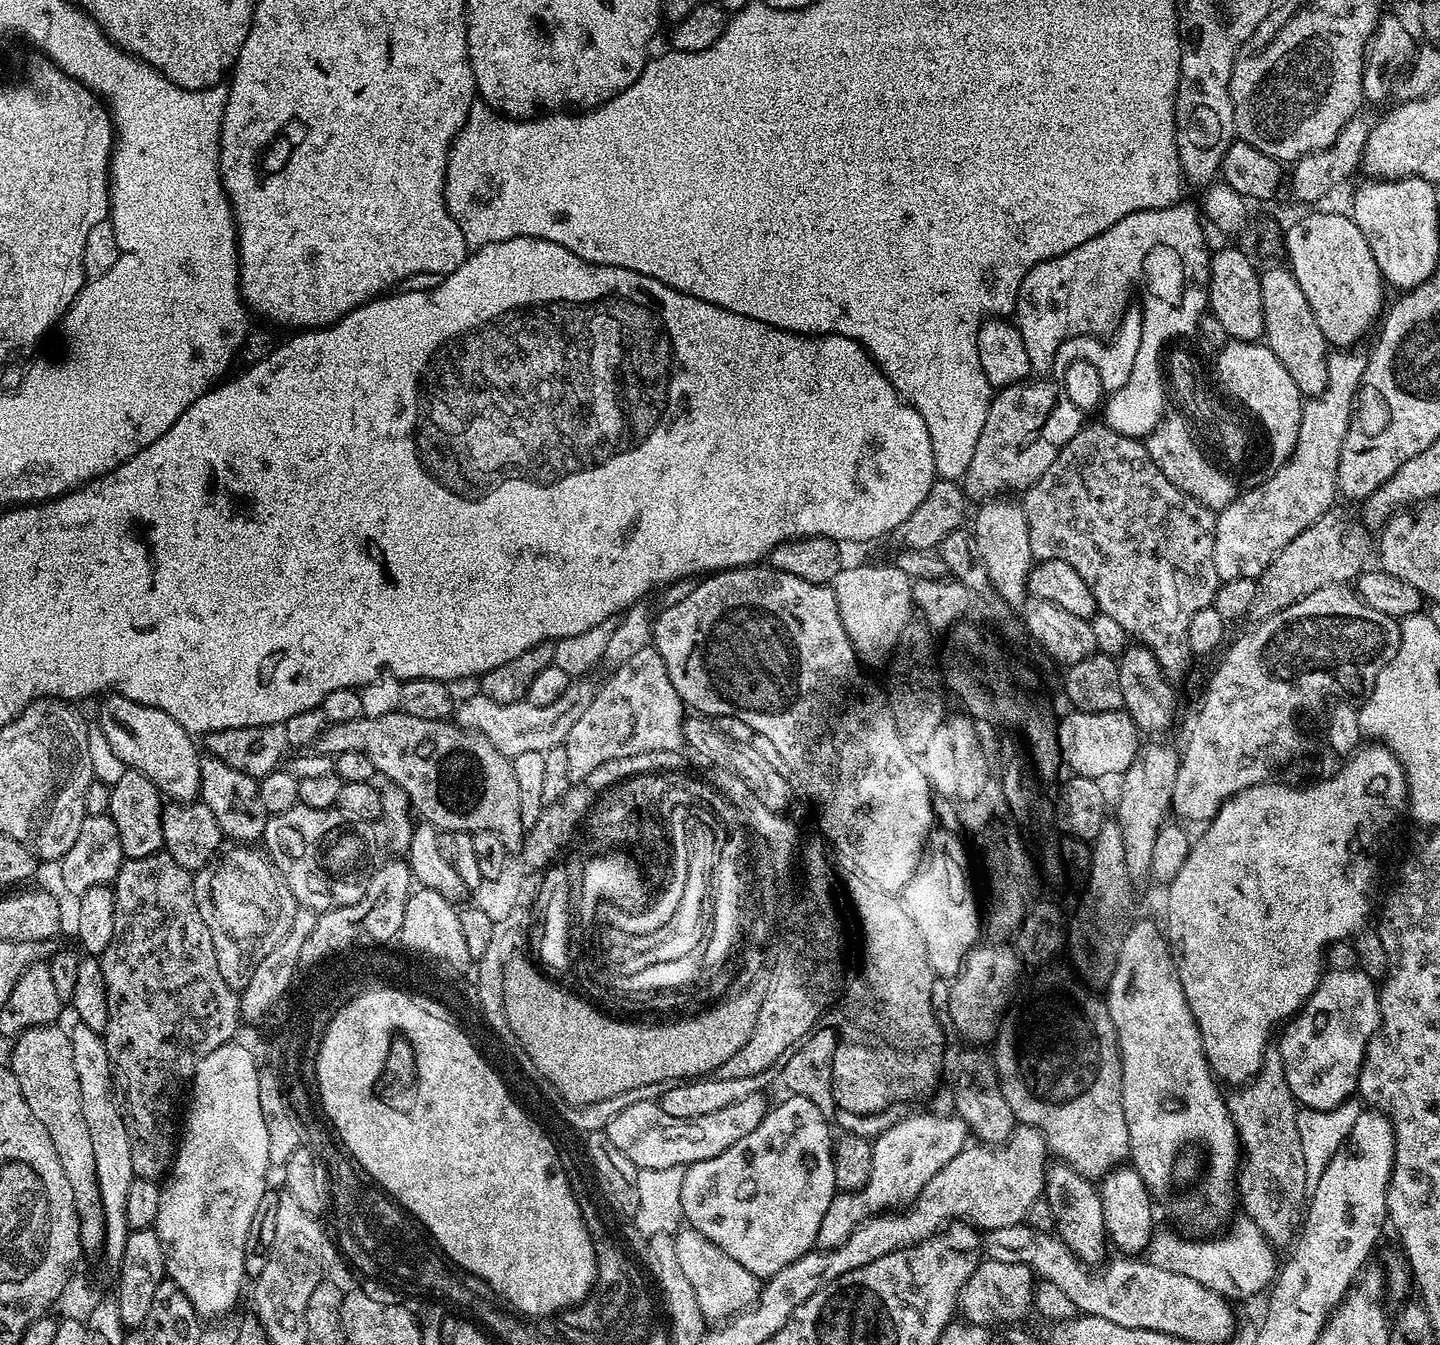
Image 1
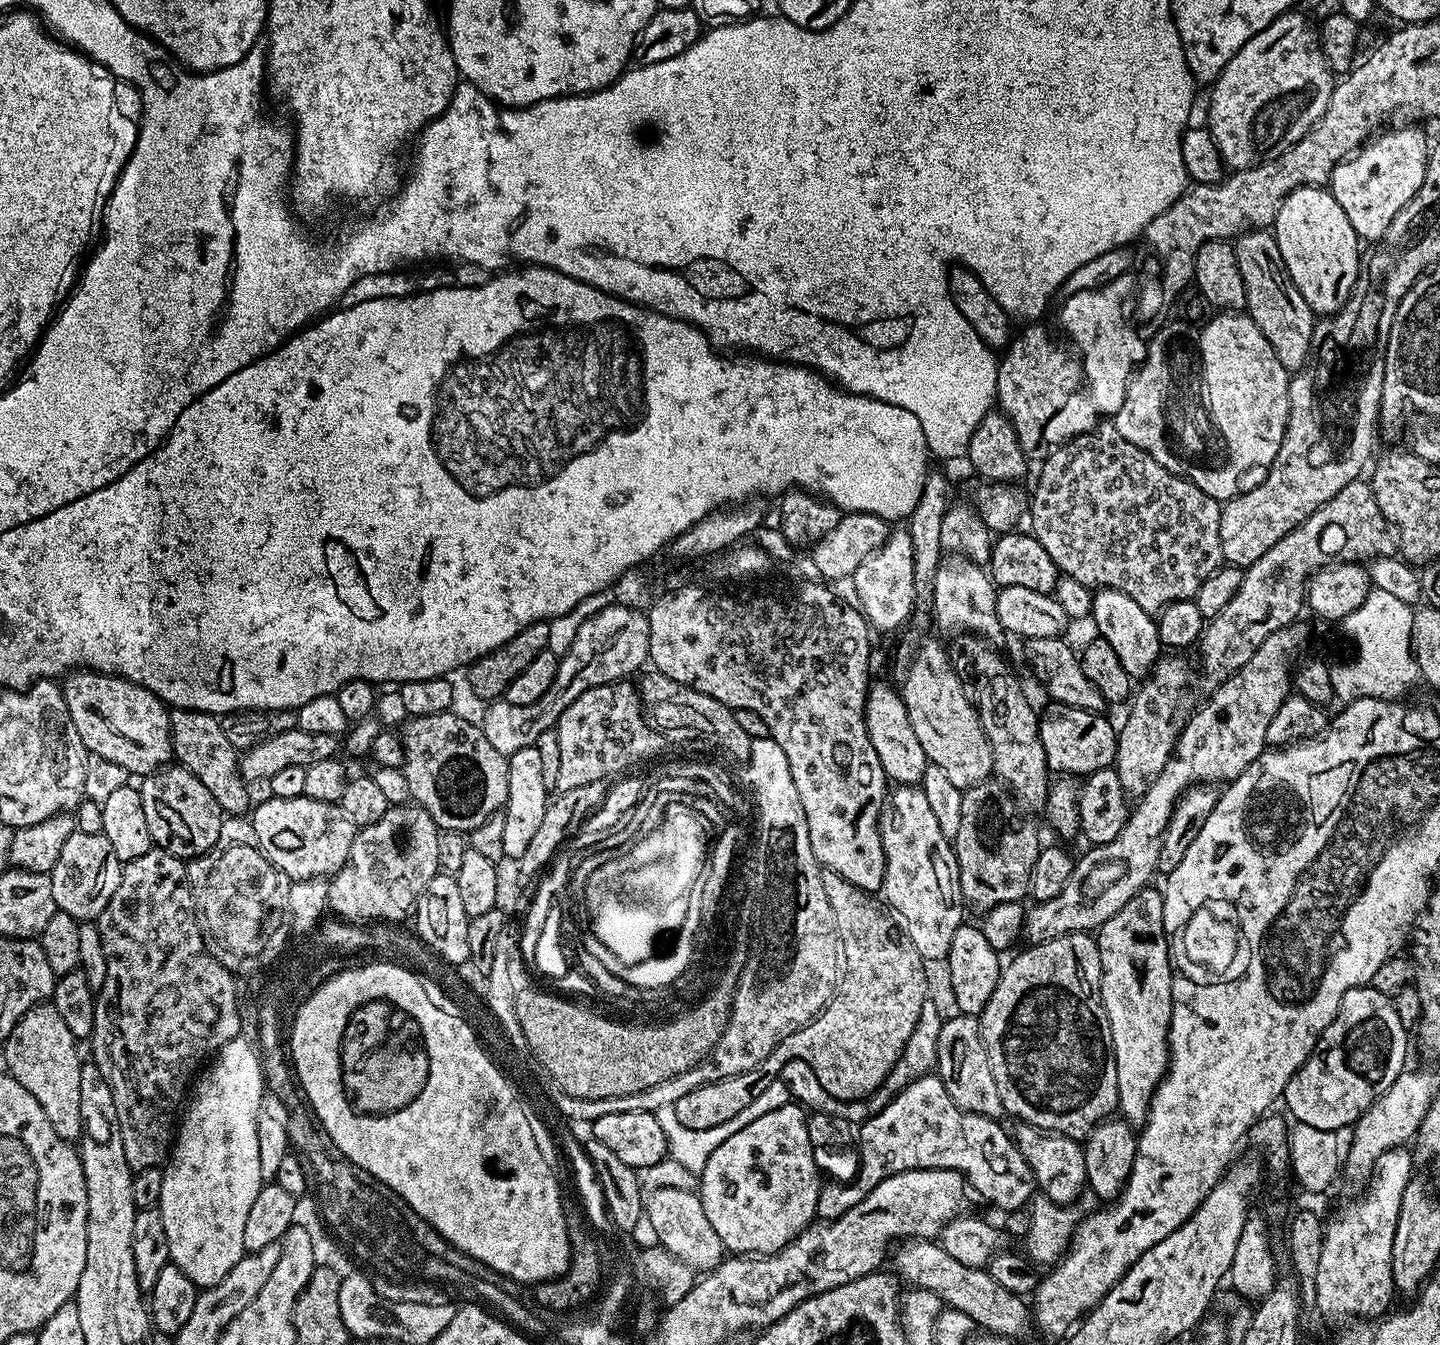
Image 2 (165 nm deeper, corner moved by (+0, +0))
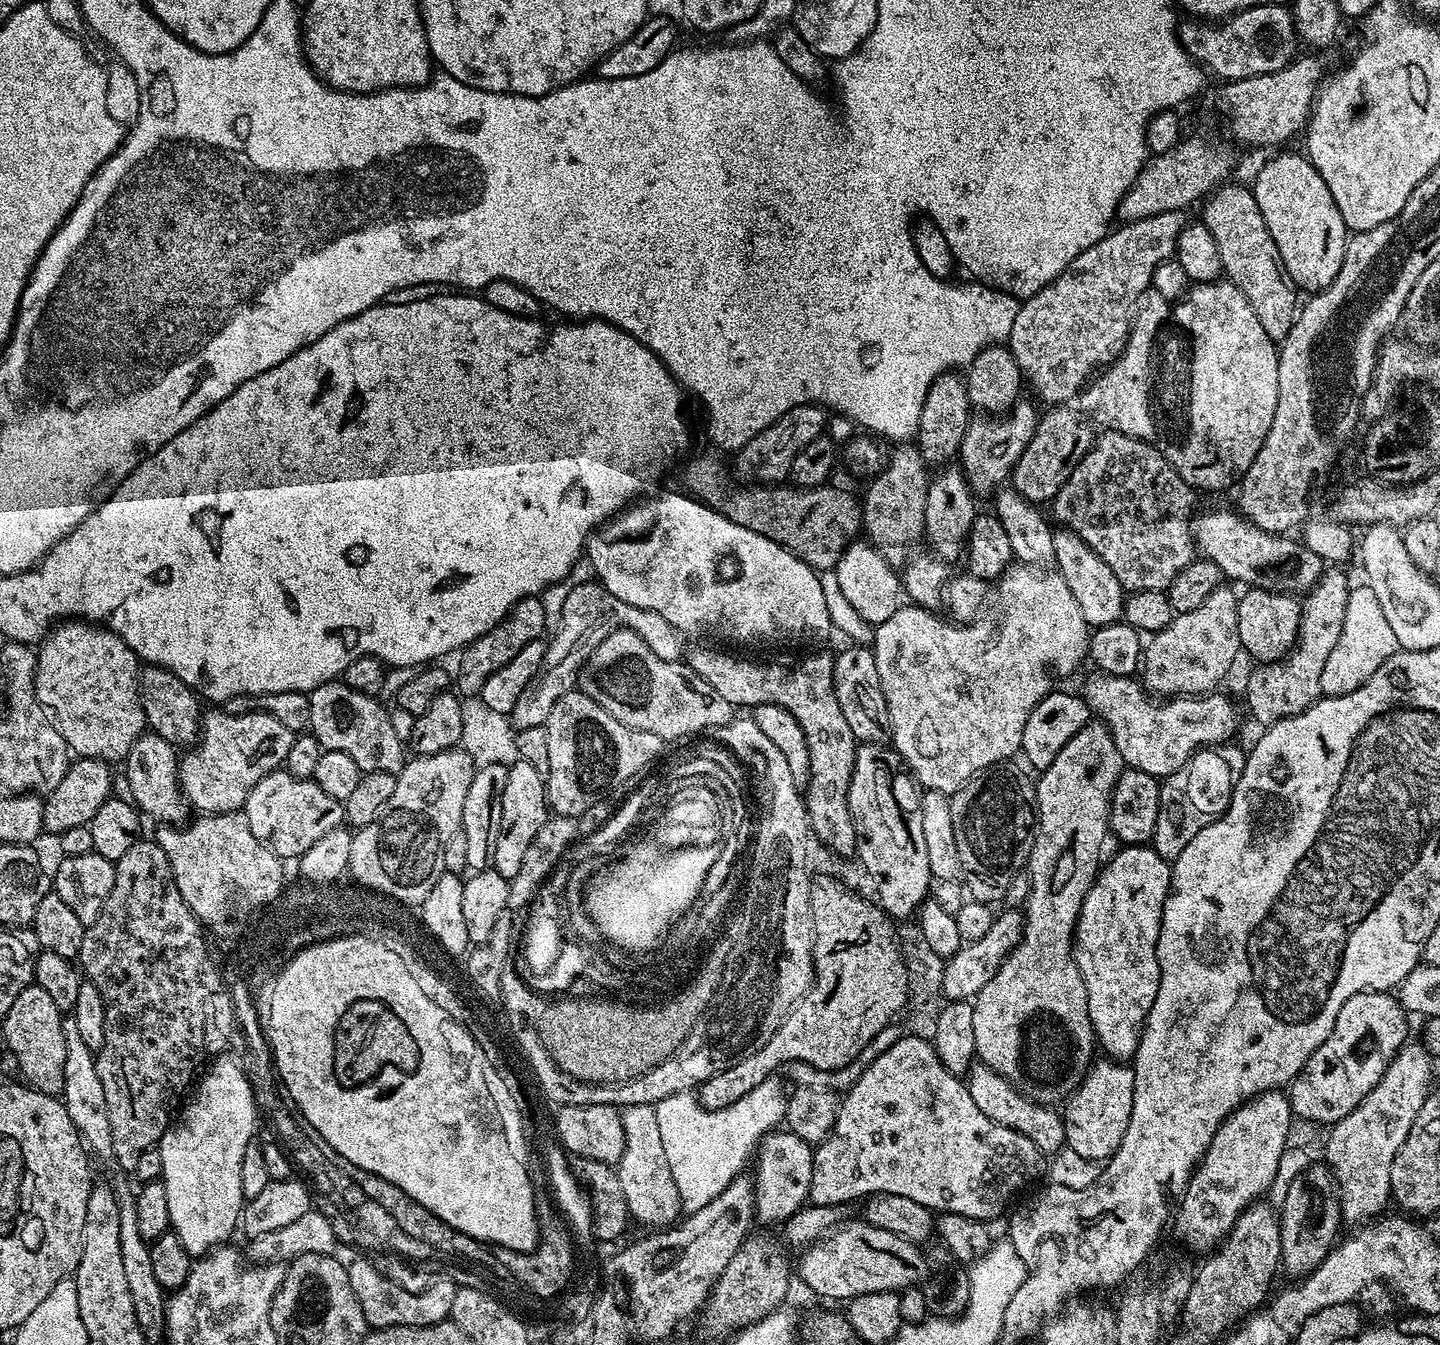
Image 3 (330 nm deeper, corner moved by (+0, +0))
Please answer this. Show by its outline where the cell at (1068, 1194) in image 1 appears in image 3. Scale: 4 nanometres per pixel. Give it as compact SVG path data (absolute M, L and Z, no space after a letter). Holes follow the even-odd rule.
M976 1062L966 1073L966 1083L970 1090L970 1098L974 1098L974 1106L986 1114L994 1122L1014 1130L1019 1136L1024 1136L1034 1142L1037 1153L1055 1154L1065 1147L1064 1117L1055 1107L1039 1104L1023 1096L1005 1076L999 1076L990 1066Z

